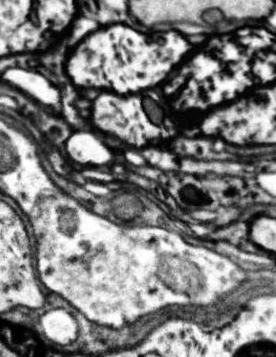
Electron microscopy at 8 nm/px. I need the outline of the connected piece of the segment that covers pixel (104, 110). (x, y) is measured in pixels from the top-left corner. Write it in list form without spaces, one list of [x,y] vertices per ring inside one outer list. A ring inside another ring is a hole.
[[[102,91],[94,101],[92,101],[92,117],[90,123],[110,135],[116,135],[120,141],[142,149],[146,147],[152,139],[162,139],[162,141],[170,141],[180,133],[180,123],[178,121],[170,121],[170,129],[164,125],[156,125],[150,121],[150,117],[144,111],[142,105],[142,95],[118,95],[114,91]]]

